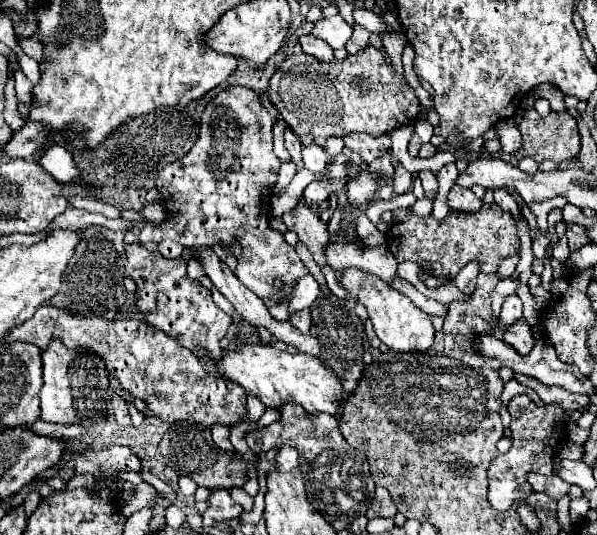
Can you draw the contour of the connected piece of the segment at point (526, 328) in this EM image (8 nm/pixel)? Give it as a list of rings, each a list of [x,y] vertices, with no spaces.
[[[518,319],[516,323],[508,325],[506,331],[502,333],[502,341],[512,345],[522,355],[528,355],[534,347],[534,337],[530,333],[530,325],[524,319]]]

